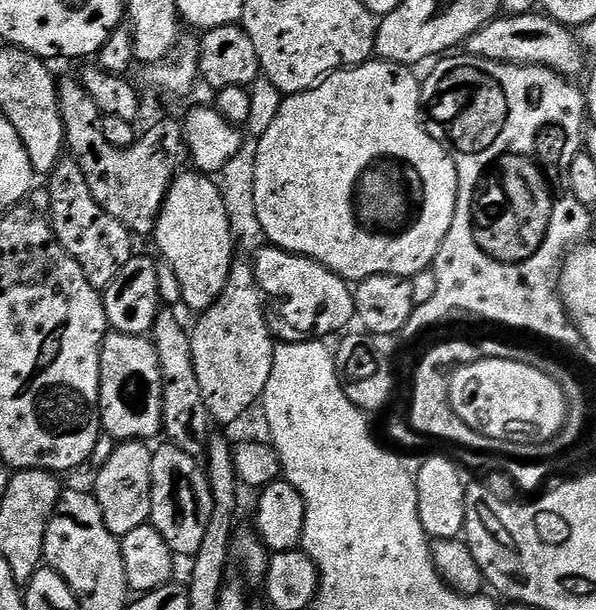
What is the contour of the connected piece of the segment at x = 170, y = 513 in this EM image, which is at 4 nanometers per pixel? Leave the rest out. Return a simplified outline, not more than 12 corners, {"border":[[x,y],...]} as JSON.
{"border":[[152,453],[152,526],[173,556],[195,557],[212,516],[197,459]]}

